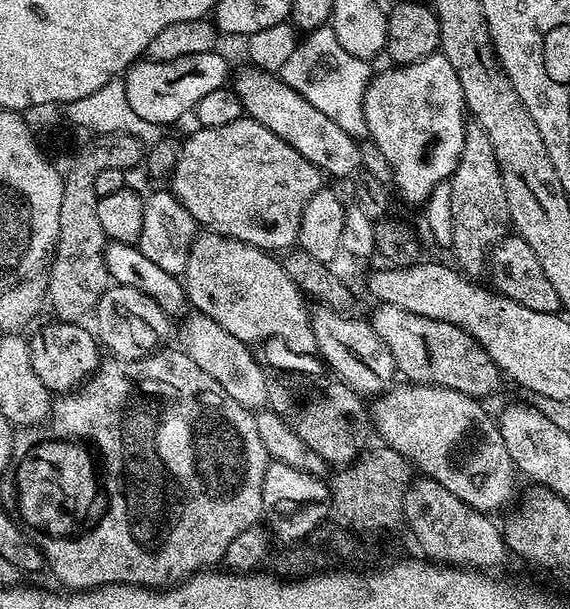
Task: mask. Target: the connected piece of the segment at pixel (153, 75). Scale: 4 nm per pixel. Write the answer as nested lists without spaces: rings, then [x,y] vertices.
[[[215,50],[197,52],[197,56],[181,56],[168,62],[132,62],[123,78],[125,96],[129,96],[129,108],[133,108],[141,120],[149,120],[149,124],[164,128],[170,127],[170,122],[190,115],[201,96],[209,96],[209,92],[224,89],[228,82],[227,62]]]

